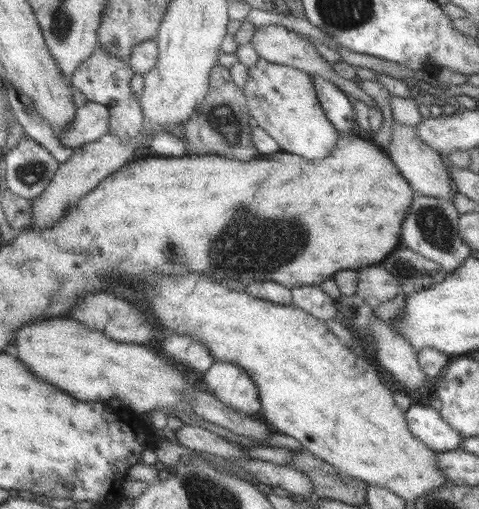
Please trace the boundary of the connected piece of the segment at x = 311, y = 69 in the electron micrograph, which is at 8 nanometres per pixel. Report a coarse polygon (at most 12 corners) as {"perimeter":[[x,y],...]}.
{"perimeter":[[262,25],[249,43],[258,58],[331,81],[351,101],[376,108],[342,79],[308,39]]}

